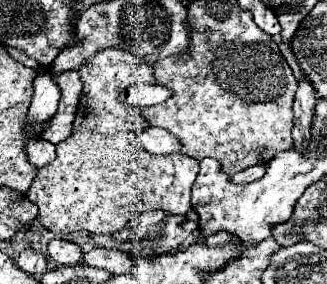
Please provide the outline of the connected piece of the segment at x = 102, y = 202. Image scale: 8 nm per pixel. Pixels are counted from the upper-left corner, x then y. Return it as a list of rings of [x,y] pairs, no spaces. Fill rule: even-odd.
[[[103,50],[79,70],[79,76],[83,82],[83,92],[73,122],[73,134],[65,142],[57,144],[55,160],[39,168],[31,188],[27,190],[27,198],[39,208],[37,220],[55,234],[85,230],[89,234],[113,236],[123,230],[131,218],[149,210],[187,214],[191,210],[191,184],[195,182],[195,176],[199,172],[199,162],[181,152],[163,156],[153,156],[151,152],[147,152],[135,134],[149,126],[143,124],[143,116],[139,116],[141,110],[117,100],[117,94],[131,84],[155,84],[153,66],[131,56],[131,52]]]

